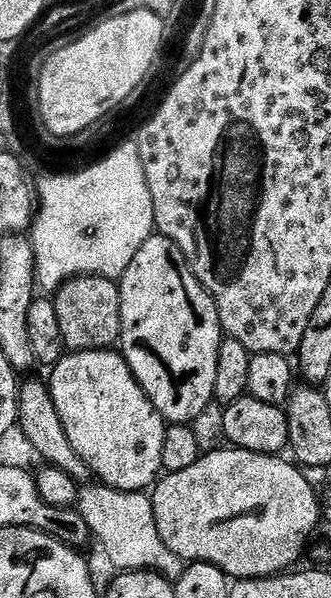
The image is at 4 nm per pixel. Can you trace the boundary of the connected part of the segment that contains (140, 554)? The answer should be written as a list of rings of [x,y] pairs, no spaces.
[[[106,485],[84,486],[79,492],[77,510],[85,521],[90,538],[103,546],[115,569],[123,571],[157,571],[177,577],[183,572],[184,560],[174,555],[161,541],[153,513],[150,494],[143,491],[119,491]]]

